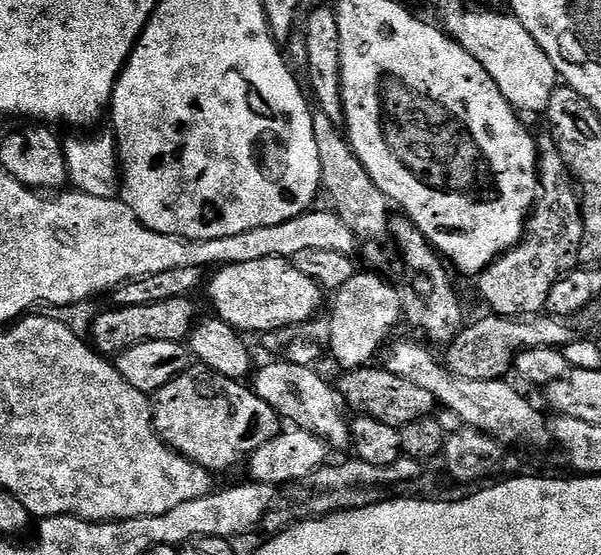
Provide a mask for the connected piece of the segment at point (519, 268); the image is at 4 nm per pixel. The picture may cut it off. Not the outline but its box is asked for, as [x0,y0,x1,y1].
[474,133,582,319]

